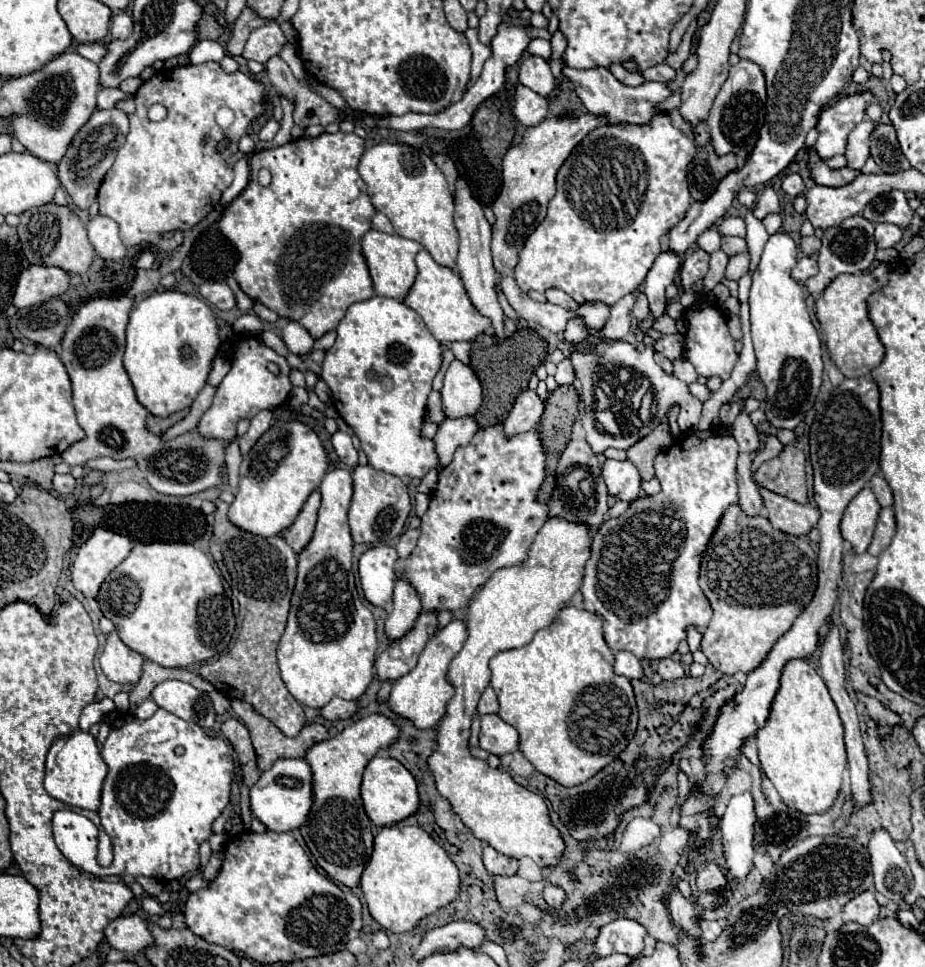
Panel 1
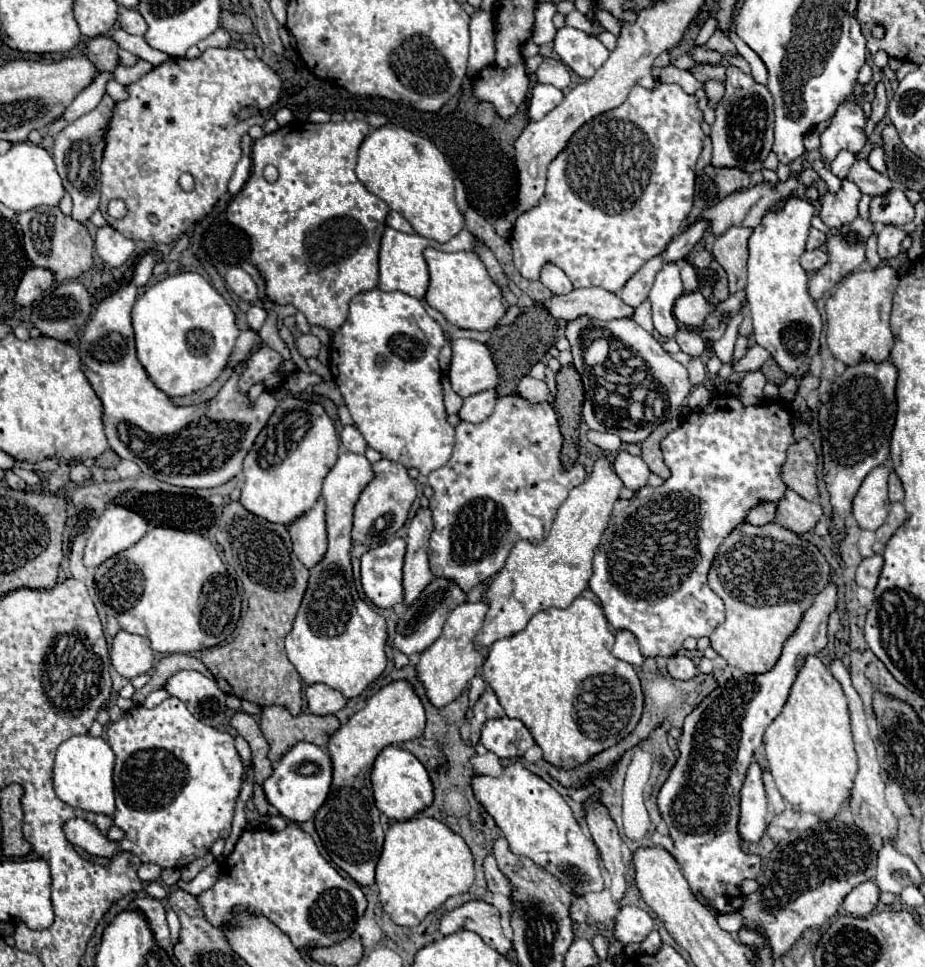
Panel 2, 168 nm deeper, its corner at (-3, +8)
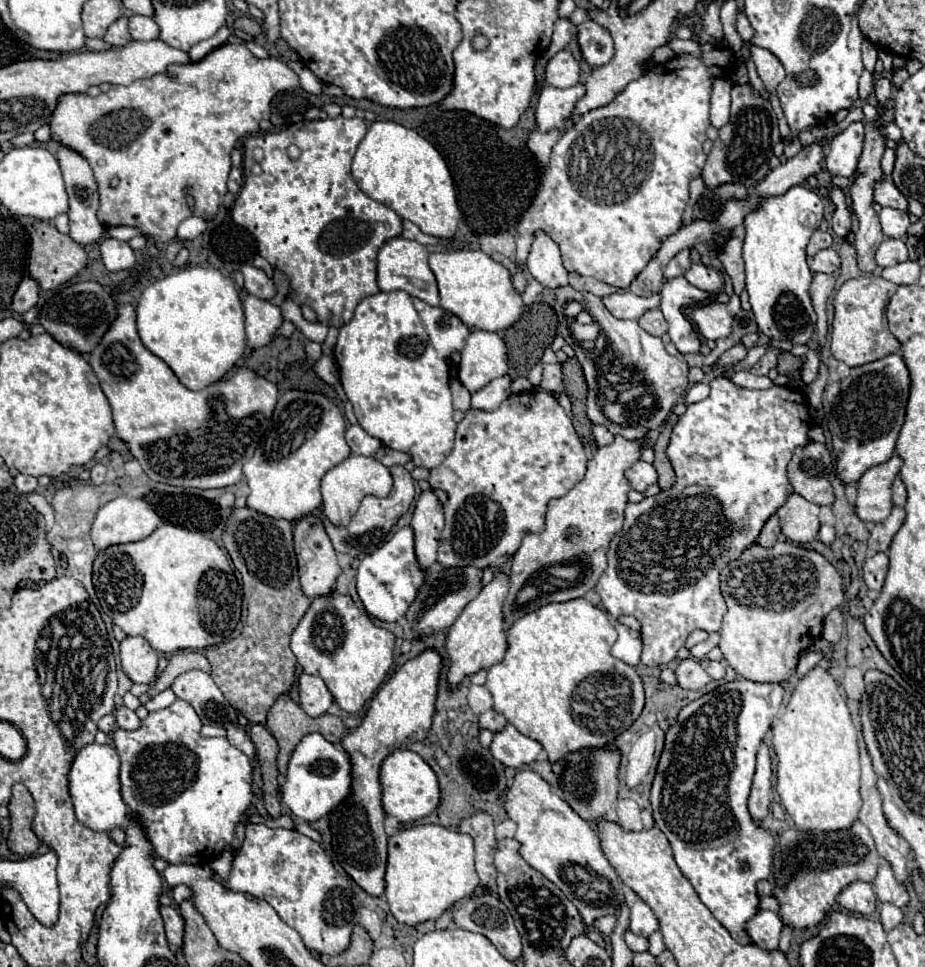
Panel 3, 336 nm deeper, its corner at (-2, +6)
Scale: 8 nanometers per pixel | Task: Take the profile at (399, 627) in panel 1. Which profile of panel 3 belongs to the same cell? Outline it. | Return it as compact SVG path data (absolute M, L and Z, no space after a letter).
M424 490L416 502L412 518L414 538L416 538L416 556L424 570L436 562L436 550L440 532L444 528L444 510L440 500L432 490Z

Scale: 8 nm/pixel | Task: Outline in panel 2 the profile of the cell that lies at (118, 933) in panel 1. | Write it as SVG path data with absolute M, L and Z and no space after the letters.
M137 898L129 904L129 908L139 908L139 912L143 912L143 916L147 916L147 922L151 924L151 932L155 932L157 942L169 938L165 908L159 900L155 900L155 898Z

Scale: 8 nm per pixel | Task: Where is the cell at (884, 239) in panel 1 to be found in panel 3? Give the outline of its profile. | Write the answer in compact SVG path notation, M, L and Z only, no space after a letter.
M886 238L876 250L876 262L882 268L894 266L894 264L906 262L906 260L908 260L908 248L906 248L906 244L902 240Z

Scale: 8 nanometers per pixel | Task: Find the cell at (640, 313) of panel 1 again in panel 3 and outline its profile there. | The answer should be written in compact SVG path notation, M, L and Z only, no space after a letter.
M658 308L656 310L648 310L638 322L652 336L662 338L666 334L666 320L664 320L664 316L662 316L662 312Z

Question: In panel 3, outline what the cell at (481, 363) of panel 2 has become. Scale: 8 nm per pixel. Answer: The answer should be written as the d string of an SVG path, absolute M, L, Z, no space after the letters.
M486 330L470 332L458 366L460 382L470 392L478 392L488 382L504 376L506 372L508 372L508 354L502 336Z

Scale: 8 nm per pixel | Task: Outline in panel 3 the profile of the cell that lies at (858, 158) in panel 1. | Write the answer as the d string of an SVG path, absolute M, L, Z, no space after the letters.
M880 76L876 82L874 82L874 92L876 92L876 98L878 98L878 110L886 106L890 94L892 94L892 82L890 78L886 76Z

